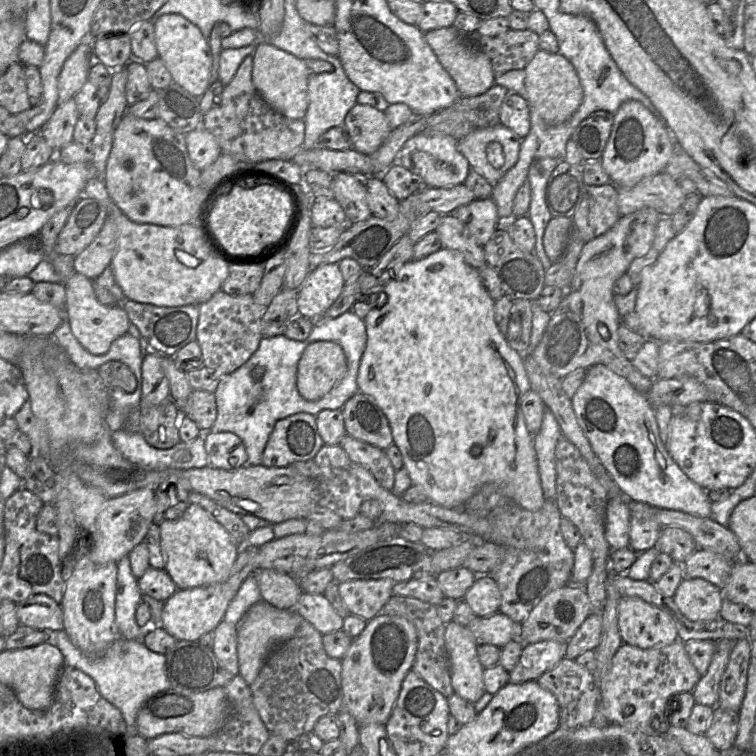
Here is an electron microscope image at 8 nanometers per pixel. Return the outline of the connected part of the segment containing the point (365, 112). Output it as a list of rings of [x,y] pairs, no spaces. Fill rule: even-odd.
[[[355,104],[347,113],[342,125],[350,139],[351,148],[370,156],[376,152],[391,132],[384,112],[369,105]]]

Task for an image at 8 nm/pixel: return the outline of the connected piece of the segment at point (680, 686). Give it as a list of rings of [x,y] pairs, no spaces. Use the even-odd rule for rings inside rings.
[[[679,639],[670,645],[651,649],[623,643],[614,655],[611,669],[602,682],[600,701],[604,715],[611,723],[630,730],[665,736],[672,726],[668,716],[669,702],[676,705],[676,694],[692,692],[701,677],[689,658],[684,642]],[[628,705],[634,707],[631,715],[624,714]]]

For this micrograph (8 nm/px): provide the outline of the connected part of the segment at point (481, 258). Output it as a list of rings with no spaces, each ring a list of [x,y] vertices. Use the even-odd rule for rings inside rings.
[[[454,214],[443,215],[435,231],[442,247],[459,252],[472,268],[480,269],[486,265],[483,246],[475,241]]]

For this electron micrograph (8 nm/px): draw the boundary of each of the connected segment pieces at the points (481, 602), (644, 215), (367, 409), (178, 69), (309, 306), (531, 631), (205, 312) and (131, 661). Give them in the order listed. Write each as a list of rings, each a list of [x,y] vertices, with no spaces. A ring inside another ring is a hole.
[[[478,575],[463,600],[476,616],[485,617],[499,612],[502,597],[497,582],[490,575]]]
[[[642,208],[621,216],[606,233],[583,246],[569,287],[557,309],[551,313],[541,341],[530,350],[531,357],[541,368],[563,379],[576,369],[603,364],[628,380],[639,392],[649,393],[654,379],[642,375],[619,347],[618,328],[622,318],[614,302],[613,285],[627,273],[635,258],[647,253],[662,217],[665,216],[653,208]]]
[[[358,391],[341,411],[349,436],[383,450],[393,444],[389,422],[372,398]]]
[[[180,14],[161,15],[153,25],[158,58],[167,67],[173,82],[200,98],[210,86],[212,55],[208,41],[197,26]]]
[[[337,263],[311,269],[297,293],[298,315],[308,319],[319,318],[337,300],[344,285]]]
[[[568,584],[546,594],[521,624],[523,644],[555,640],[568,642],[591,613],[591,603],[583,586]]]
[[[220,290],[199,305],[195,341],[199,344],[203,366],[220,378],[246,363],[257,350],[262,334],[262,317],[266,307],[258,305],[252,295],[231,296]]]
[[[64,629],[49,632],[49,640],[46,642],[59,648],[65,665],[89,675],[96,683],[102,697],[120,710],[126,722],[126,735],[117,735],[117,739],[137,734],[136,718],[140,708],[156,694],[172,688],[166,674],[166,656],[149,650],[141,640],[120,637],[110,645],[101,658],[97,659],[87,658],[71,642]]]

